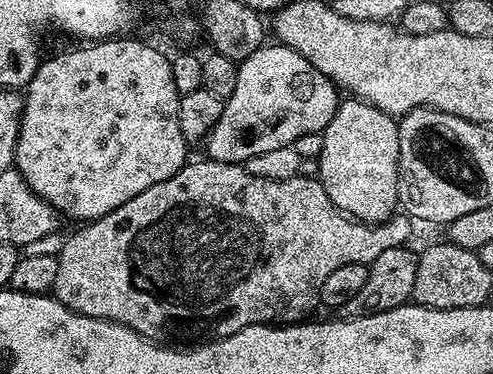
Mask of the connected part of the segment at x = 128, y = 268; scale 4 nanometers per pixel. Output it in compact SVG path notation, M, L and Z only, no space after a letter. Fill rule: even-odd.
M186 161L181 170L175 172L175 176L171 176L167 180L159 180L159 184L151 184L151 188L146 188L144 192L139 192L139 196L131 196L131 200L127 200L127 204L119 204L119 208L115 208L115 212L107 212L107 216L97 218L94 222L84 223L80 228L77 228L81 230L75 231L71 236L68 235L65 238L60 254L57 255L59 272L55 276L55 284L52 289L55 297L64 306L79 312L83 316L105 318L108 322L118 322L127 328L131 328L136 334L151 332L151 328L153 328L155 336L159 336L159 332L161 332L161 318L163 316L171 318L171 320L181 320L181 318L191 316L193 312L195 314L199 312L199 316L193 322L187 322L187 324L179 326L179 330L173 336L173 344L216 342L217 339L231 336L248 326L263 326L273 323L296 324L308 319L312 315L309 313L315 308L318 309L321 301L323 280L327 280L327 276L331 276L331 272L335 272L335 268L343 268L343 264L363 264L368 266L369 263L375 260L375 256L380 256L383 252L387 252L387 248L399 248L406 245L410 241L408 238L413 234L414 223L401 212L394 213L393 217L380 224L359 222L356 218L349 217L333 203L331 196L327 196L320 177L305 178L306 176L298 176L291 180L263 180L263 176L251 176L251 172L247 172L244 165L235 162L204 161ZM145 290L151 290L151 292L199 290L199 296L197 296L197 302L195 302L195 296L193 296L193 300L189 300L189 308L187 310L177 308L181 304L175 304L175 302L169 304L169 308L173 308L173 310L165 310L167 304L163 306L159 300L153 302L153 298L149 298L151 294L141 294L137 298L133 296L133 292L145 292ZM229 308L239 308L239 310L235 310L235 314L229 318L229 322L223 322L221 316L225 316L229 312Z

